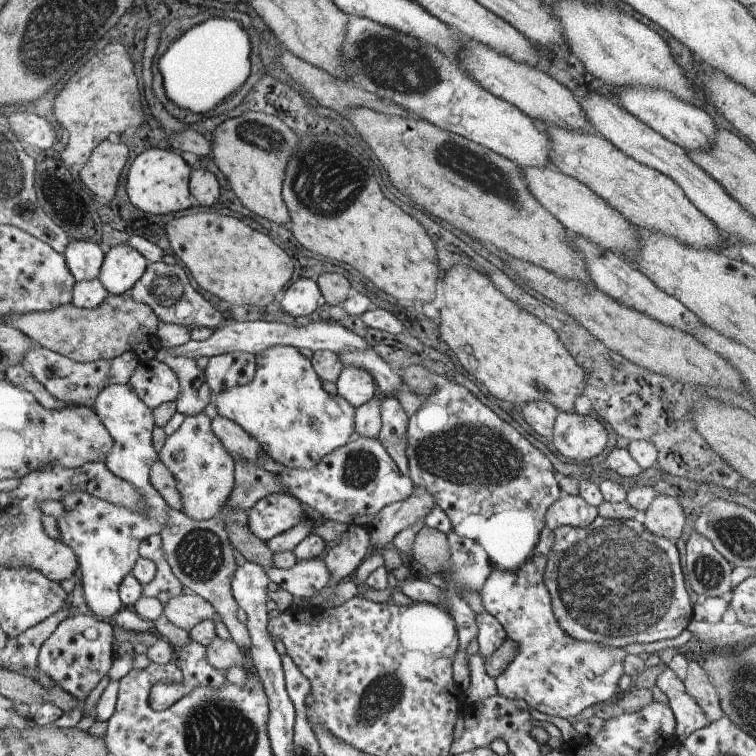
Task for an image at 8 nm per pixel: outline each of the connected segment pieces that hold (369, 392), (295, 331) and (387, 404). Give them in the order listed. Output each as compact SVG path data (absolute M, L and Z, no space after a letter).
M355 367L344 368L336 382L336 387L338 387L338 395L356 409L367 405L373 397L379 395L373 377Z
M254 320L248 322L235 321L230 325L223 323L207 340L189 341L187 344L166 350L173 355L198 359L199 357L210 358L235 351L258 355L260 352L265 352L267 349L279 345L290 346L298 351L302 350L302 348L307 348L314 353L317 350L329 350L338 354L341 351L372 348L364 340L364 333L361 328L356 331L350 331L344 326L326 322L311 323L308 326L298 328L298 326L287 326L282 322Z
M384 397L379 404L381 432L377 440L386 448L388 455L395 460L402 475L409 473L405 449L409 418L396 397Z

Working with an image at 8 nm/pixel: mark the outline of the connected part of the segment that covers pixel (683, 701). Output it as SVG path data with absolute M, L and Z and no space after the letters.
M669 667L664 668L656 685L668 697L669 706L679 722L677 737L680 744L695 731L710 724L702 708L688 694L683 681Z

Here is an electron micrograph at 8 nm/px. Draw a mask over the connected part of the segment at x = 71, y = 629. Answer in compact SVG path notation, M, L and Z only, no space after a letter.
M77 613L76 616L67 617L42 644L37 659L38 670L50 677L57 687L79 700L76 710L64 714L50 725L51 728L75 728L83 718L84 702L89 692L94 690L102 678L109 674L112 666L114 660L112 645L115 639L113 628L112 621L96 620L92 616Z

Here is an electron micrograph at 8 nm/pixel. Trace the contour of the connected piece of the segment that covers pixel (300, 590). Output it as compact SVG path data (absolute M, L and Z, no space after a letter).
M323 556L299 561L292 569L271 567L267 574L280 589L303 599L316 597L331 580Z

